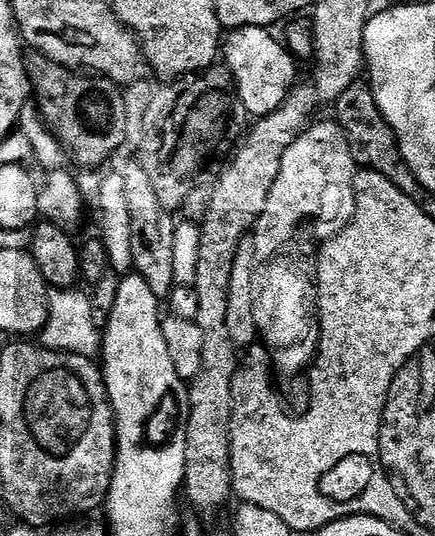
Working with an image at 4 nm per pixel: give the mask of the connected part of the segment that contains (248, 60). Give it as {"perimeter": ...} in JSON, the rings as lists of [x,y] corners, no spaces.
{"perimeter":[[[237,28],[230,30],[225,39],[228,66],[239,84],[239,94],[248,114],[255,119],[268,117],[277,110],[297,83],[294,54],[270,33],[268,28]]]}

